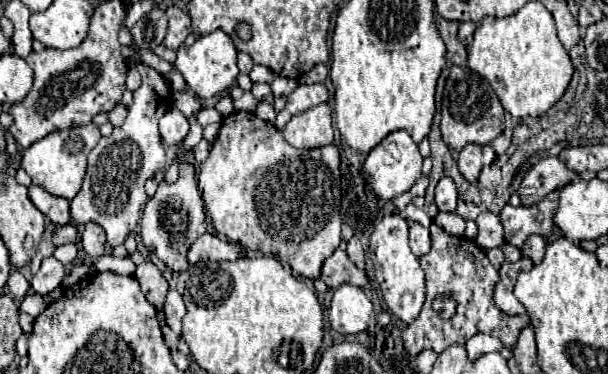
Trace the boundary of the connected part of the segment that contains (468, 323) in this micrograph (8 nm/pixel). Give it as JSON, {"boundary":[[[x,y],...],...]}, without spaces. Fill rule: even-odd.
{"boundary":[[[435,222],[429,226],[429,230],[431,230],[431,250],[429,254],[419,258],[427,280],[427,300],[417,320],[409,324],[403,332],[405,350],[411,356],[417,356],[425,348],[431,348],[437,354],[441,354],[447,346],[465,344],[475,334],[491,334],[499,338],[505,344],[505,348],[511,350],[517,342],[521,328],[529,324],[529,318],[527,314],[509,316],[495,308],[493,286],[499,280],[499,272],[493,268],[485,252],[473,240],[465,236],[451,236]],[[437,298],[451,298],[457,304],[455,314],[449,320],[441,318],[439,312],[433,312],[431,304]]]}

